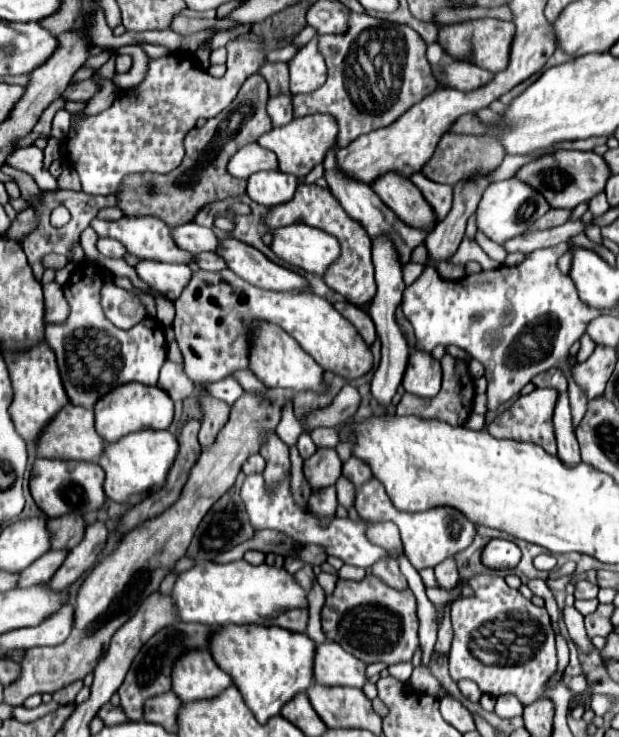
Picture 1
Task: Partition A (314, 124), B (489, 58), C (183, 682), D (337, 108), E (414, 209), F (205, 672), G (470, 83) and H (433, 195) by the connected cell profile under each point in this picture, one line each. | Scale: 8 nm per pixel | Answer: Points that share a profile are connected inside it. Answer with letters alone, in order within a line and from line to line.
A
B
C F
D
E
G
H

